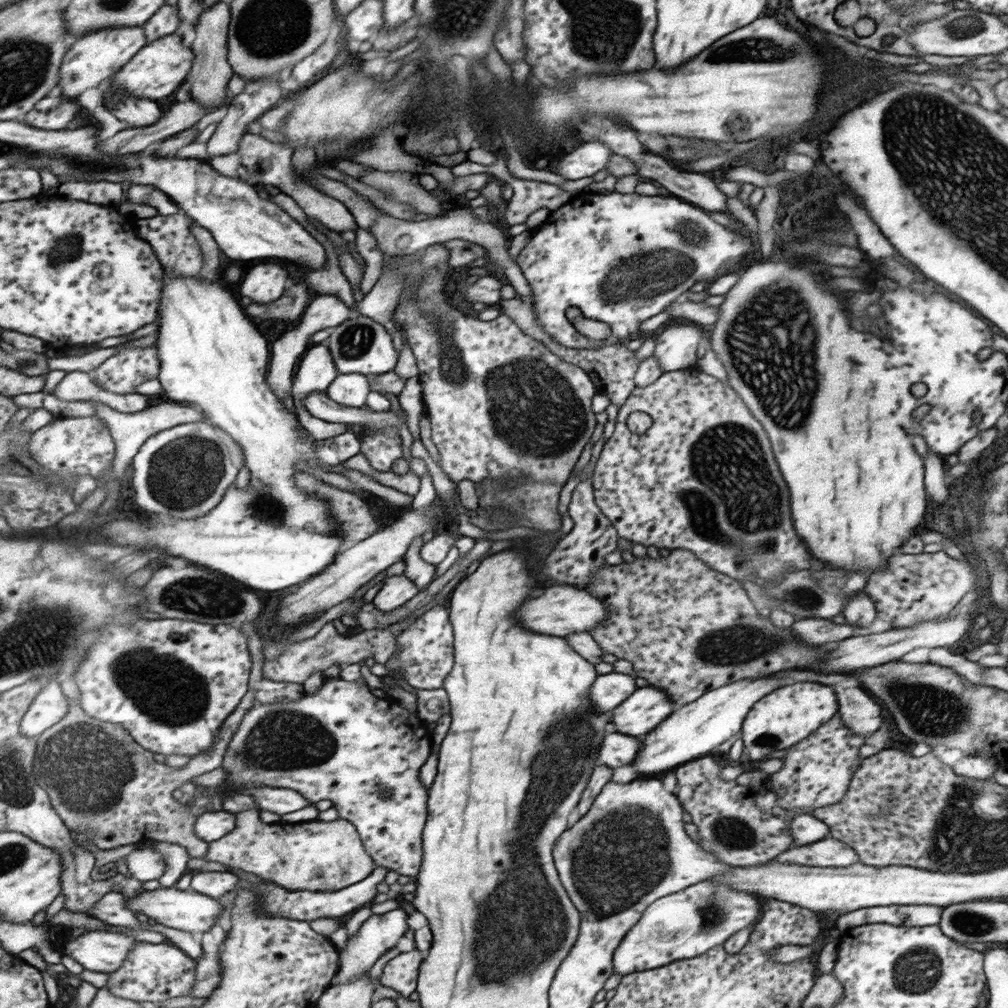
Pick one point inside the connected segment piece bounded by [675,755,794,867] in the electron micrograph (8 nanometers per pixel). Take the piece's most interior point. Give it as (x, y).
(730, 827)

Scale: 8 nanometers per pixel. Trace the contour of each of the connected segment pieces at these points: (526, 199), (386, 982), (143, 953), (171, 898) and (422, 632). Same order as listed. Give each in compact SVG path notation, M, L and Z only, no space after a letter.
M498 156L494 163L485 168L485 173L504 180L512 188L513 195L508 200L503 214L503 220L509 226L523 223L537 208L547 208L552 211L565 204L569 198L573 198L571 196L573 192L563 191L557 188L557 185L513 178L507 172L502 157Z
M417 949L400 952L381 967L381 975L377 982L407 997L415 991L419 963L423 955L424 952Z
M135 941L135 950L131 951L130 958L118 971L109 974L105 986L115 996L158 1005L171 998L191 996L195 979L197 979L197 960L175 944Z
M175 887L141 891L135 897L125 898L125 902L135 915L144 914L150 922L157 922L167 927L197 934L209 932L213 924L223 921L222 916L225 912L225 906L219 904L217 899L211 898L211 896L199 892L187 892Z
M440 605L427 610L413 620L413 624L405 626L397 636L396 649L401 647L399 654L391 654L383 665L393 671L395 679L405 681L412 689L433 690L441 688L446 676L451 671L451 660L454 660L454 629L450 623L449 613Z

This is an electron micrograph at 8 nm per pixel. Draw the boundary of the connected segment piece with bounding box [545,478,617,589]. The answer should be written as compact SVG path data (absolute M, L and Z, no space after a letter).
M585 478L577 483L570 496L567 513L573 521L573 526L568 533L559 538L559 544L555 544L554 550L547 558L545 570L547 576L557 580L559 584L584 589L589 587L594 572L603 566L603 556L615 550L617 531L594 503L592 480Z

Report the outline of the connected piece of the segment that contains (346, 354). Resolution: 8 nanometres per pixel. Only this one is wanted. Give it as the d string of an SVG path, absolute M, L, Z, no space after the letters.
M352 315L349 320L336 326L332 334L325 341L331 349L331 354L337 370L343 375L379 375L390 372L397 364L397 352L391 343L391 336L385 331L382 324L366 316Z

